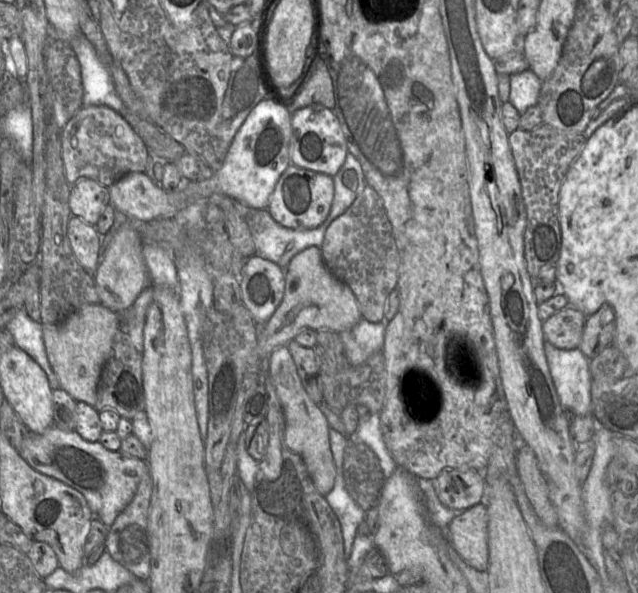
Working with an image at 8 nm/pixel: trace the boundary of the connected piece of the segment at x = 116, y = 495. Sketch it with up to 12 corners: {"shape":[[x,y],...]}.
{"shape":[[53,424],[19,455],[110,527],[148,463]]}

